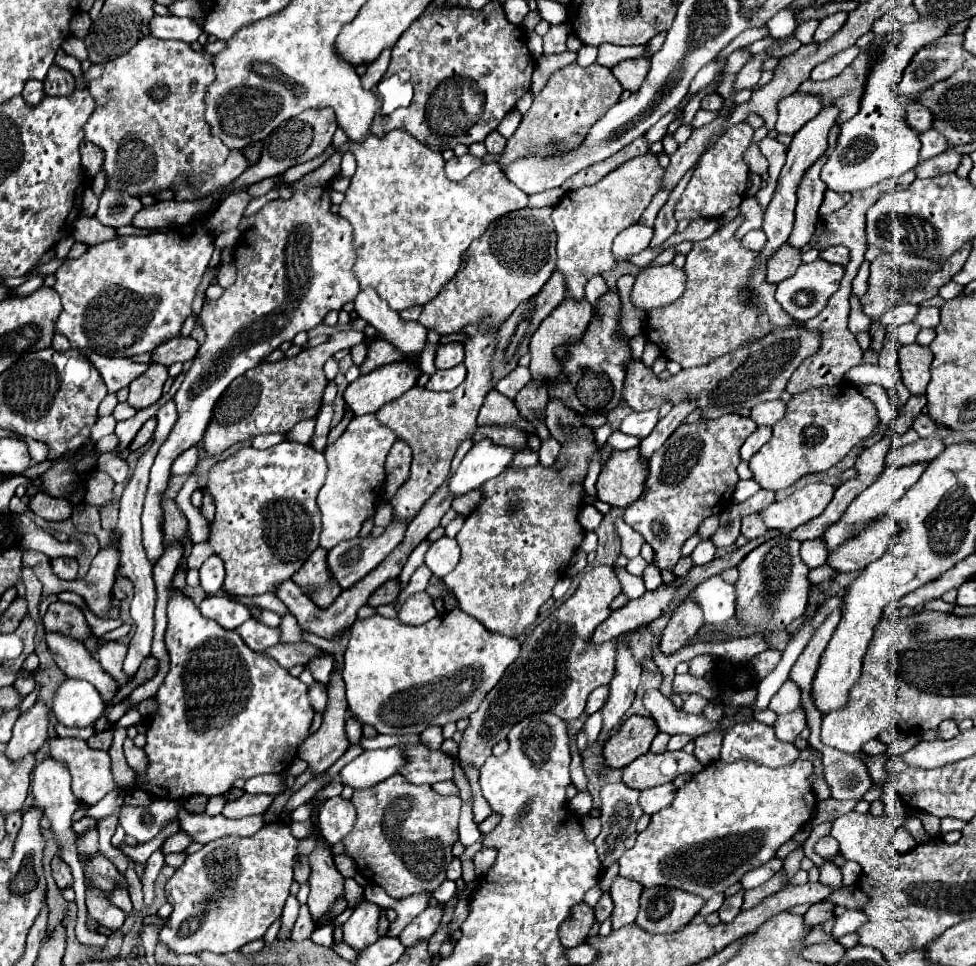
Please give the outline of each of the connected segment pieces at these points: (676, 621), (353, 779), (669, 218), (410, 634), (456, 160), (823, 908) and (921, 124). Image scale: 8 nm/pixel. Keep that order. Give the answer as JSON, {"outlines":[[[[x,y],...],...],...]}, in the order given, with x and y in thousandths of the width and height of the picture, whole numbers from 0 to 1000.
{"outlines":[[[[700,622],[688,637],[679,661],[677,661],[677,674],[681,678],[692,676],[698,672],[716,651],[720,649],[720,637],[718,628],[712,622]]],[[[407,771],[397,775],[374,777],[364,788],[360,788],[349,796],[349,811],[362,817],[382,815],[394,808],[397,804],[405,802],[415,792],[417,792],[417,782]]],[[[708,174],[696,187],[696,192],[685,200],[685,206],[683,210],[679,212],[679,216],[675,218],[673,223],[673,229],[671,229],[671,243],[669,243],[669,249],[667,249],[667,256],[673,256],[677,254],[681,247],[685,247],[690,241],[692,241],[692,235],[694,235],[694,229],[690,225],[690,216],[692,216],[692,210],[696,208],[698,200],[702,198],[705,188],[707,187],[710,179],[710,174]]],[[[470,628],[452,635],[440,645],[427,649],[413,647],[409,641],[394,641],[388,637],[366,641],[360,649],[351,690],[356,728],[360,738],[370,748],[384,753],[388,759],[429,761],[440,751],[454,753],[456,748],[466,748],[489,736],[497,719],[511,707],[515,695],[530,682],[532,672],[532,661],[499,653],[487,639],[478,637]]],[[[474,160],[474,163],[464,163],[456,169],[456,181],[462,187],[472,187],[476,185],[485,175],[489,175],[493,171],[493,165],[485,163],[485,160]]],[[[839,933],[839,935],[831,937],[829,943],[825,945],[825,955],[827,955],[827,960],[841,958],[847,951],[851,951],[853,945],[856,945],[856,935],[851,935],[851,933]]],[[[933,107],[927,111],[927,115],[929,115],[929,127],[938,136],[946,138],[956,131],[956,115],[952,111],[948,111],[944,107]]]]}

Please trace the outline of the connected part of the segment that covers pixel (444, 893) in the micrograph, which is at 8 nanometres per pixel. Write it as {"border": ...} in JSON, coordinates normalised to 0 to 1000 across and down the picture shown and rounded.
{"border":[[[456,910],[450,918],[448,918],[448,922],[444,922],[444,929],[450,933],[450,935],[456,935],[456,933],[460,933],[464,927],[468,924],[468,918],[466,918],[466,912],[460,912],[460,910]]]}

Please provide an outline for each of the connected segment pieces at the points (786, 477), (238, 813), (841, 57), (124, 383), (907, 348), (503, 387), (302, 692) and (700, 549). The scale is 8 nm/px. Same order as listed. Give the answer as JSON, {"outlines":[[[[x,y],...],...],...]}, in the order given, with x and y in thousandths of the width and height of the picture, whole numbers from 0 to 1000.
{"outlines":[[[[860,396],[856,401],[831,401],[827,405],[815,407],[806,417],[804,432],[792,440],[792,452],[769,473],[767,483],[772,488],[772,496],[780,500],[782,506],[798,508],[813,502],[819,494],[827,490],[839,490],[853,483],[862,477],[878,459],[888,454],[899,442],[899,423],[897,419],[882,409],[882,405],[872,396]]],[[[249,821],[249,825],[235,829],[228,837],[228,844],[235,848],[245,848],[253,844],[267,844],[274,840],[274,835],[280,831],[280,823],[267,821],[267,823],[255,823]]],[[[874,47],[874,49],[866,51],[866,53],[860,53],[858,57],[851,57],[847,63],[843,63],[841,67],[837,67],[831,73],[831,82],[833,84],[847,84],[847,82],[858,80],[880,55],[882,55],[882,51],[878,47]]],[[[85,363],[93,376],[99,380],[99,384],[103,386],[112,407],[120,407],[126,401],[132,401],[132,396],[136,392],[140,392],[151,378],[147,376],[138,376],[134,372],[114,372],[114,370],[106,370],[93,363]]],[[[940,355],[925,357],[921,363],[921,374],[927,401],[933,405],[933,409],[948,409],[948,401],[952,396],[952,380],[956,374],[952,359]]],[[[530,380],[526,386],[522,386],[517,392],[513,392],[507,403],[511,407],[515,407],[517,411],[522,411],[524,415],[528,415],[530,407],[544,394],[544,386],[540,380]]],[[[177,606],[171,608],[173,614],[173,622],[171,622],[171,653],[169,653],[169,670],[171,676],[175,680],[175,693],[167,705],[167,709],[163,711],[159,724],[163,728],[163,736],[161,740],[155,744],[153,748],[153,757],[151,757],[151,771],[149,771],[149,780],[153,784],[153,796],[147,802],[140,802],[140,815],[151,819],[157,825],[163,827],[190,827],[194,823],[212,823],[212,825],[220,825],[220,823],[228,823],[231,819],[237,817],[241,806],[257,806],[261,802],[269,802],[269,800],[288,800],[294,796],[294,792],[300,788],[300,782],[304,780],[306,771],[319,761],[319,748],[321,748],[321,732],[315,724],[315,709],[308,707],[304,701],[296,699],[296,695],[292,690],[288,690],[282,682],[274,680],[272,676],[261,676],[259,672],[251,670],[249,661],[241,655],[241,653],[233,653],[226,647],[222,647],[220,643],[212,641],[206,637],[204,628],[183,610],[179,610]]],[[[718,560],[712,570],[708,572],[708,579],[710,579],[710,585],[722,585],[726,583],[728,579],[733,579],[733,564],[728,560]]]]}

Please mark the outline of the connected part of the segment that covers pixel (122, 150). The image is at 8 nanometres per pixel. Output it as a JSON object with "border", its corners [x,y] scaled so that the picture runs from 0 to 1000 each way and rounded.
{"border":[[[149,38],[136,53],[112,63],[101,82],[91,84],[89,92],[97,102],[97,113],[89,125],[87,144],[103,152],[106,177],[110,194],[128,198],[136,204],[159,202],[165,196],[177,196],[181,187],[194,187],[196,194],[206,194],[206,183],[216,179],[235,163],[235,152],[218,142],[214,127],[210,125],[210,98],[214,86],[218,86],[218,65],[208,55],[196,51],[188,42],[167,42],[161,38]]]}

